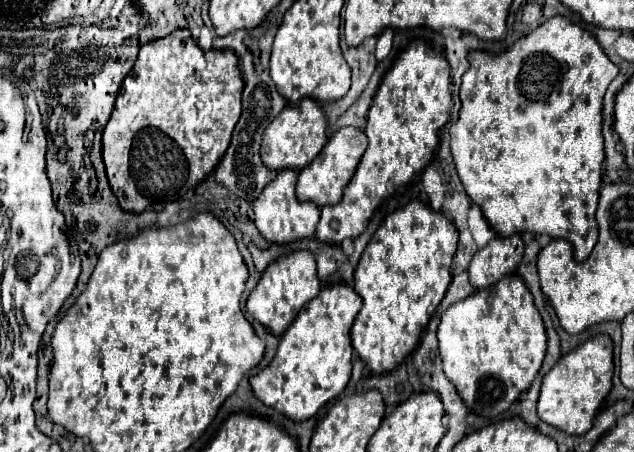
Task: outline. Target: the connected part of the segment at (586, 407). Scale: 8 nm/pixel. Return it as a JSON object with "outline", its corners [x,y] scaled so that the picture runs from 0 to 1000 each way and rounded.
{"outline":[[[937,743],[918,765],[883,788],[874,814],[855,841],[855,867],[849,881],[852,929],[871,938],[893,960],[921,960],[934,947],[934,929],[965,863],[968,796],[965,752],[959,743]]]}

